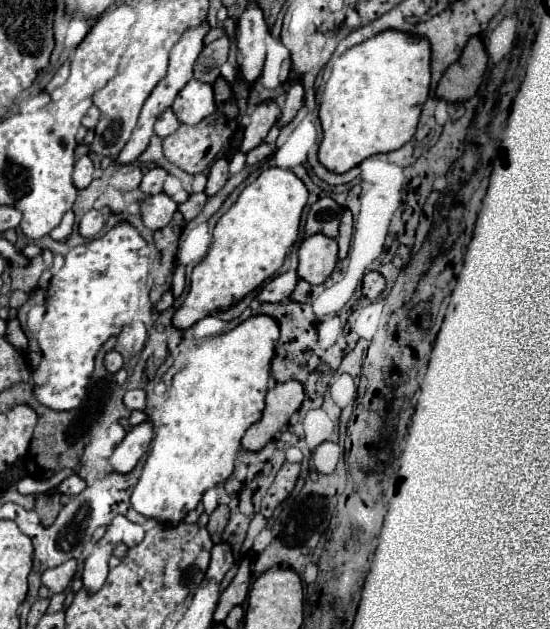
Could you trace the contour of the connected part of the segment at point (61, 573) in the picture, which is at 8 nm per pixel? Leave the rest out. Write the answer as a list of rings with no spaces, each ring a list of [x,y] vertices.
[[[71,558],[69,562],[63,562],[61,566],[49,568],[43,572],[43,584],[51,590],[51,592],[63,592],[69,588],[73,576],[77,572],[77,560]]]

